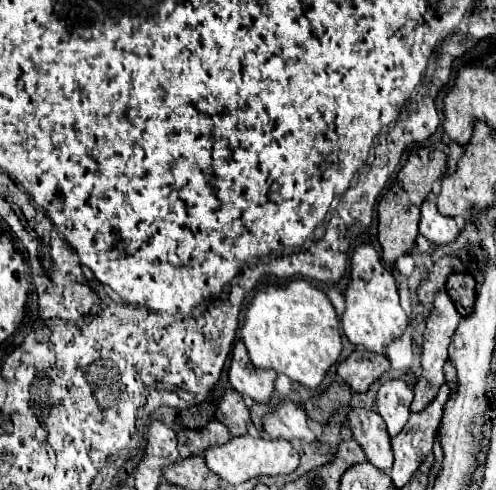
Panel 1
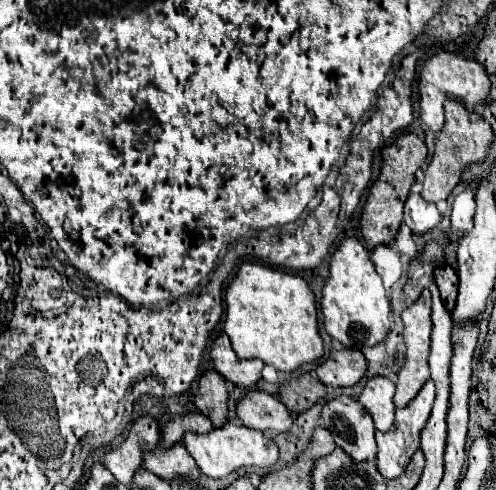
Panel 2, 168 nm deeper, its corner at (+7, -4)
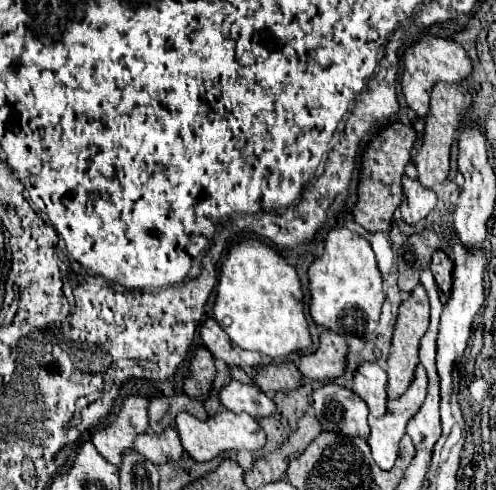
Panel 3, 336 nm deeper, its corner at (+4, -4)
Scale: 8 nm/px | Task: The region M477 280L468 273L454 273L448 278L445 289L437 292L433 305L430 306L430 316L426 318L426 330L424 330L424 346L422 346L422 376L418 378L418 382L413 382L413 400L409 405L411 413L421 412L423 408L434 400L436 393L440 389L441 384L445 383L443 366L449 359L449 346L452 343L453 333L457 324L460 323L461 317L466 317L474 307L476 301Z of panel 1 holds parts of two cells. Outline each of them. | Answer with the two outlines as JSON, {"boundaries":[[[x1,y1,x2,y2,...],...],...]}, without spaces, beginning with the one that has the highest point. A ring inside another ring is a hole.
{"boundaries":[[[454,273,446,282,446,293,452,299,457,312,461,317,466,317,474,307,476,301,477,280,468,273]],[[440,289,437,292,433,305,430,306,430,316,426,318,426,330,424,330,424,346,422,346,422,376,418,378,418,382,413,382,413,400,409,405,411,413,421,412,423,408,434,400,436,393,440,389,441,384,445,383,443,366,449,359,449,346,452,343,453,333,457,324,460,323,461,316,457,312,452,299,446,293,446,289]]]}

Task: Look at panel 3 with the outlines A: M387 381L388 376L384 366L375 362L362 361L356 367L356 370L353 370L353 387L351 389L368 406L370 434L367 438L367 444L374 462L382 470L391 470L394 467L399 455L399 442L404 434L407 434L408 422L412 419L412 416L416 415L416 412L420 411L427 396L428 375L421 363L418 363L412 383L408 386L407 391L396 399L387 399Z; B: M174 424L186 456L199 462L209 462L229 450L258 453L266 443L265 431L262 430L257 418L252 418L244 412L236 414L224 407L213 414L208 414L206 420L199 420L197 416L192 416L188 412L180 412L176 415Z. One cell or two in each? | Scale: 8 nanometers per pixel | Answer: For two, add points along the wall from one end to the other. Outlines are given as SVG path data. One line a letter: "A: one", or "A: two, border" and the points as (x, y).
A: two, border (387, 399), (384, 413), (381, 416), (369, 415)
B: one

